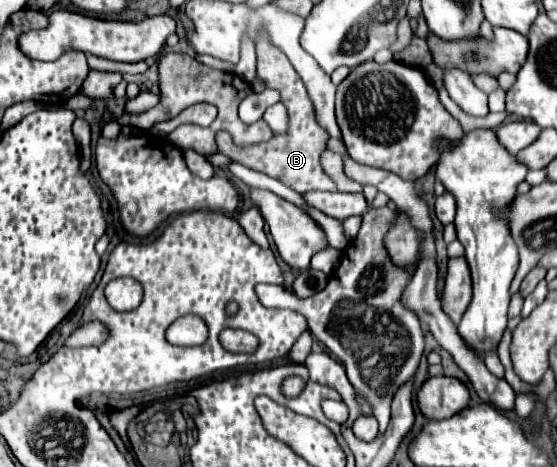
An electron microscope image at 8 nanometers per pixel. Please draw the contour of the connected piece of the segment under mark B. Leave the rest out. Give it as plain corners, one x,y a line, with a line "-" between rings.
261,31
257,37
257,43
255,43
255,47
257,47
257,75
267,83
269,89
281,91
281,103
289,111
289,131
287,131
287,135
275,135
271,141
251,145
251,147
235,147
231,141
231,135
227,131
219,131
215,137
219,151
249,169
255,169
255,171
261,171
273,179
279,179
283,185
291,187
297,193
315,191
315,189
317,191
337,191
335,183
323,173
323,167
319,163
319,155
327,147
325,143
327,143
329,135
323,133
323,129
319,129
319,125
315,121
315,111
313,111
311,99
307,97
307,89
305,89
301,77
295,73
293,65
289,63
287,55
283,51
279,51
267,39
269,39
267,33

